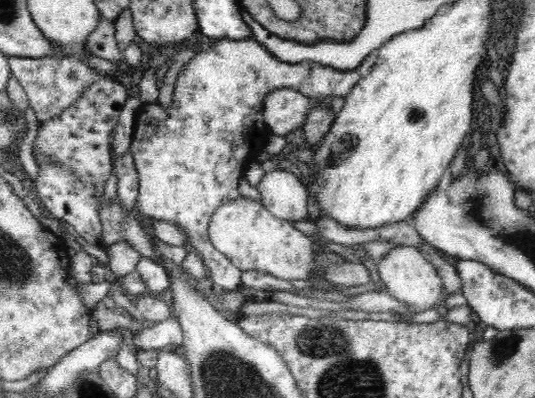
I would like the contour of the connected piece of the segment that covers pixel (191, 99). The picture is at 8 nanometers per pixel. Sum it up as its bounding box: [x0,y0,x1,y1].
[131,38,378,290]

